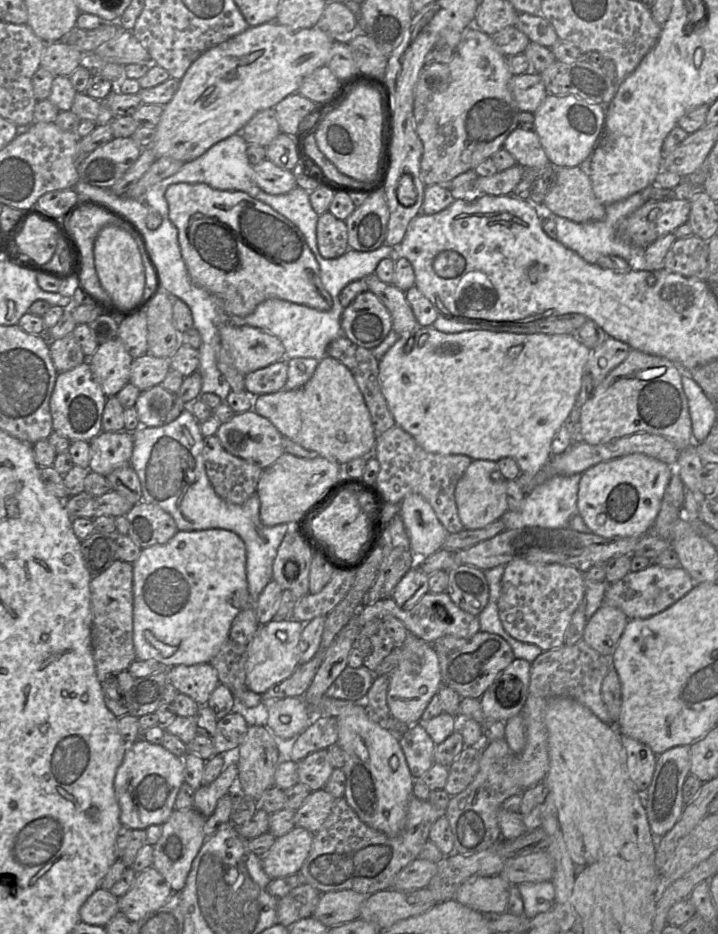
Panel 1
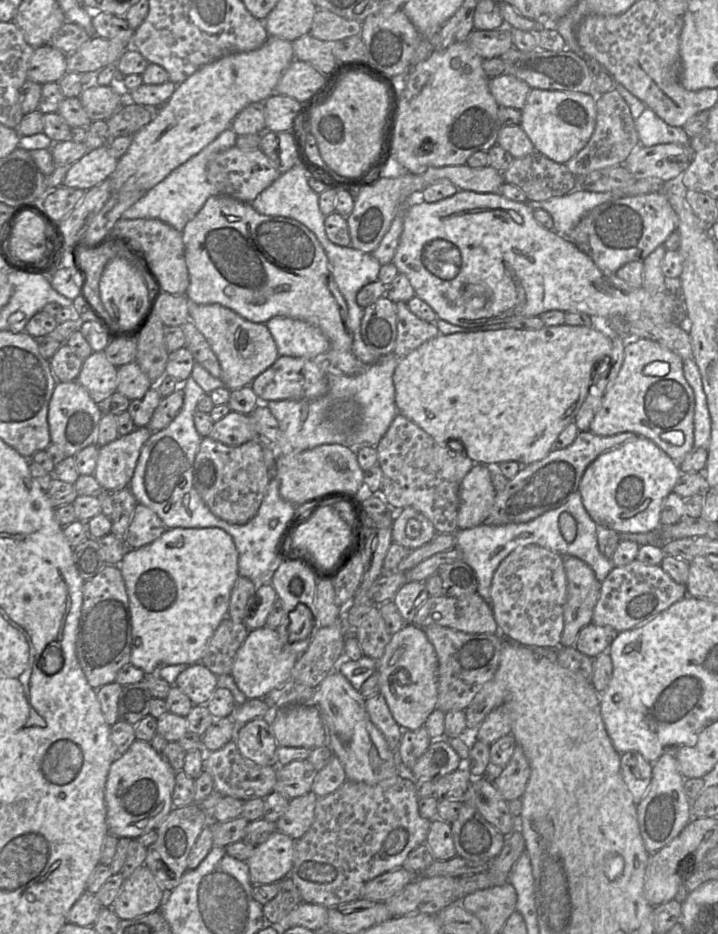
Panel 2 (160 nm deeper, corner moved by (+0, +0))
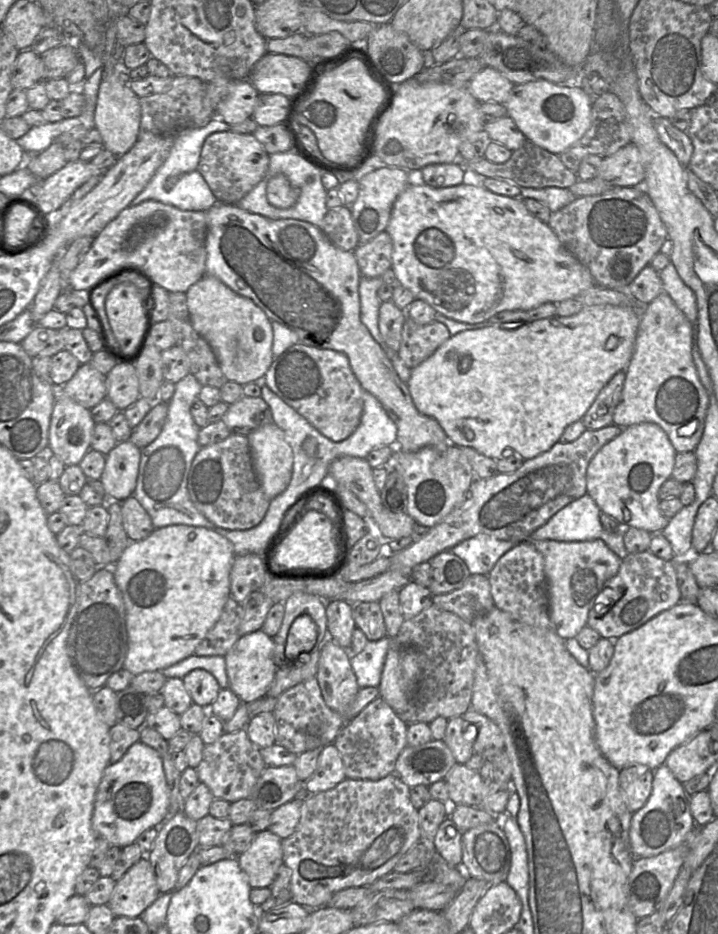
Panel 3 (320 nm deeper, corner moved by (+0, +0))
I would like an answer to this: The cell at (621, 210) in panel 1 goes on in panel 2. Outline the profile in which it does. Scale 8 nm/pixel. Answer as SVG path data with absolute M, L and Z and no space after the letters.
M581 188L544 201L526 201L533 209L547 211L559 235L567 237L579 221L596 206L612 201L613 192L592 192Z

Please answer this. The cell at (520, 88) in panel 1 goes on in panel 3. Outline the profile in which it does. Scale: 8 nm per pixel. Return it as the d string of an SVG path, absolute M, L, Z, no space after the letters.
M484 66L466 87L480 103L495 102L505 104L514 84L496 69Z

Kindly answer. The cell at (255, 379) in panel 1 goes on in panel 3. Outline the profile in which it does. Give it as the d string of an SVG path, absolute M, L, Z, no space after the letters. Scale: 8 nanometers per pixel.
M294 344L272 362L264 381L279 398L333 442L347 439L360 423L364 390L343 353Z

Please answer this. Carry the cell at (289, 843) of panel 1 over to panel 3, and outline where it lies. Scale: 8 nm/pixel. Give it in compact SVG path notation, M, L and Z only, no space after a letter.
M271 831L256 833L251 845L237 860L248 877L251 888L270 887L283 864L281 838Z

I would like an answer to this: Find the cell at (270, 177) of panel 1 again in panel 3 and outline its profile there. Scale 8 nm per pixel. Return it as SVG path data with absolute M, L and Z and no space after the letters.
M233 131L209 135L202 146L198 169L218 202L237 204L265 176L270 155L253 134Z

